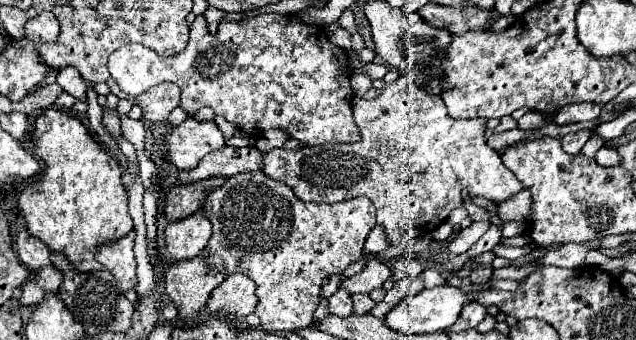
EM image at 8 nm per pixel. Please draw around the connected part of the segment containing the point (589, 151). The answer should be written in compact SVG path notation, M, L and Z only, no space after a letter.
M594 136L594 138L590 138L590 140L584 144L584 148L582 148L582 154L584 154L586 158L588 158L588 156L590 156L590 158L594 158L594 154L596 154L596 152L598 152L602 146L604 146L604 140Z

